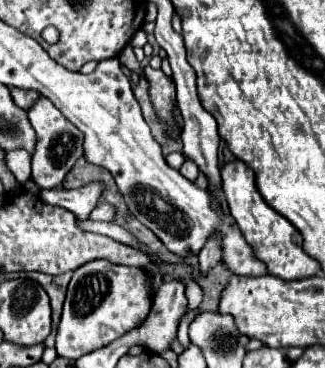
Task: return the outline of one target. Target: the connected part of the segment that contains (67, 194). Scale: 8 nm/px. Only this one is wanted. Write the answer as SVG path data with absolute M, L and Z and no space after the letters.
M99 181L89 183L81 189L51 189L51 191L41 191L41 199L51 205L61 205L69 209L79 221L87 221L89 213L95 209L99 195L103 191L103 185Z

